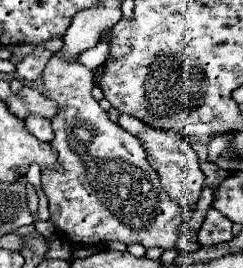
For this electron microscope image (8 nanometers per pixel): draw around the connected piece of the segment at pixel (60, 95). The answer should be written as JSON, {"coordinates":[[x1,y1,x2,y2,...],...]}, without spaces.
{"coordinates":[[55,52,45,70,43,70,43,82,45,88,51,92,51,100,57,102,59,112,53,118,51,126,55,132,55,138,51,140,51,146,57,150,57,162,61,170,43,170,43,192,49,200,49,212,51,222,55,228,71,242,75,244,107,244,111,240,119,240,129,244,141,244,145,248,163,248,171,250,177,246,181,228,185,226,183,220,183,208,175,204,163,192,159,184,157,172,149,166,147,154,141,148,141,142,125,132,119,124,113,124,107,118,107,112,99,106,99,102,91,96,93,90,93,74,89,68,85,68,81,62,69,62,63,58,61,52]]}

